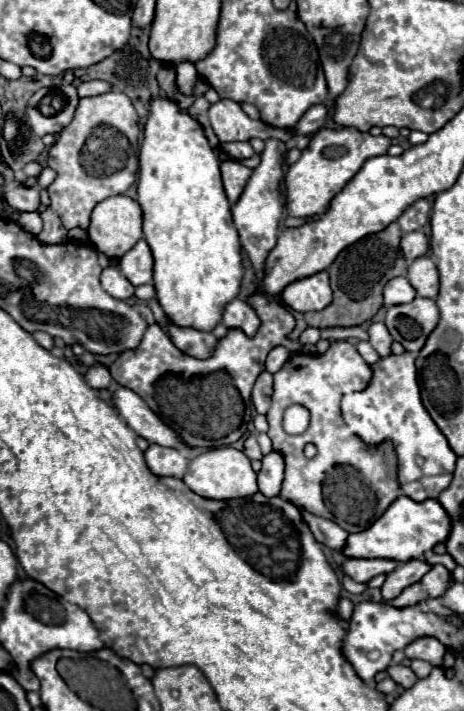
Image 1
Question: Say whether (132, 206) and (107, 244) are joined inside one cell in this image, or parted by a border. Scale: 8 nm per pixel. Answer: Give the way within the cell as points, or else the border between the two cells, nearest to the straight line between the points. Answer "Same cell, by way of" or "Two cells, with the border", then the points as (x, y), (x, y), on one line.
Same cell, by way of (120, 223)

